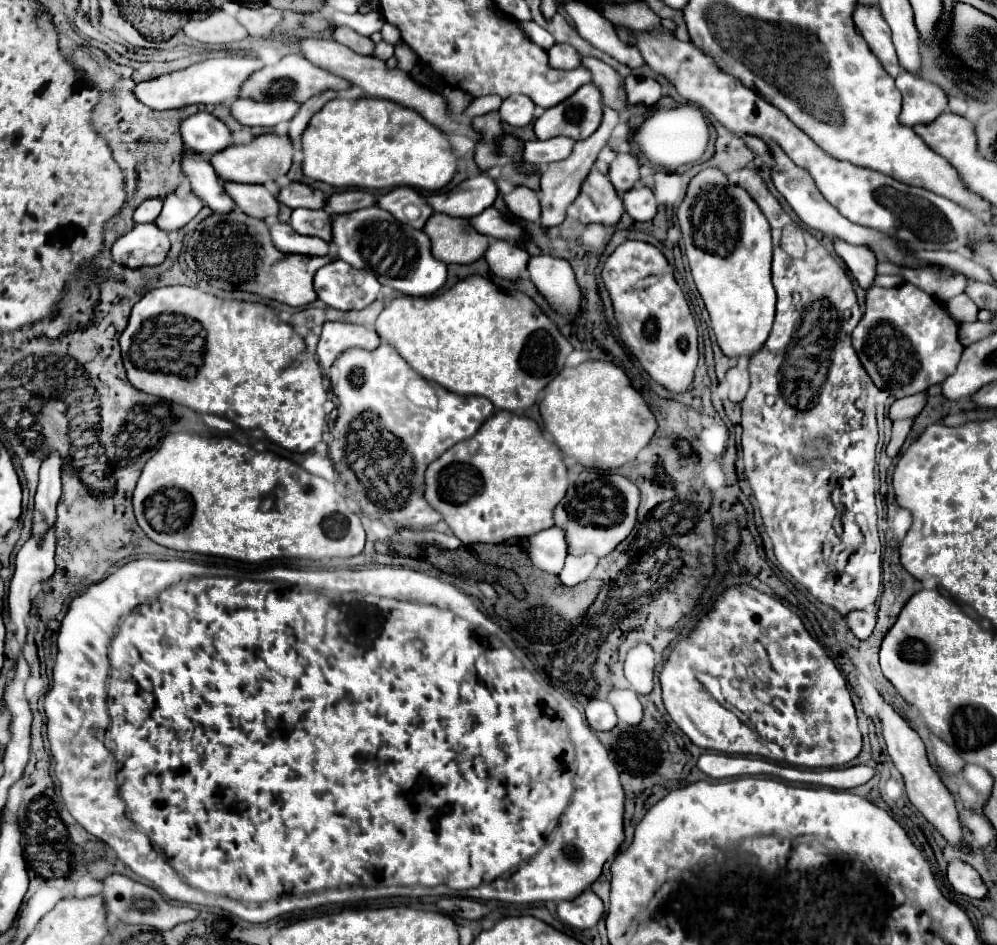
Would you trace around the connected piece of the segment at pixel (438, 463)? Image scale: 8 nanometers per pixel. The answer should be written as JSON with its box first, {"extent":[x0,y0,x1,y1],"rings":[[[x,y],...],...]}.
{"extent":[426,411,568,543],"rings":[[[496,411],[472,439],[456,443],[426,469],[426,501],[444,517],[452,533],[464,543],[502,543],[510,537],[528,537],[554,525],[552,513],[568,489],[566,465],[554,443],[548,443],[536,421]]]}

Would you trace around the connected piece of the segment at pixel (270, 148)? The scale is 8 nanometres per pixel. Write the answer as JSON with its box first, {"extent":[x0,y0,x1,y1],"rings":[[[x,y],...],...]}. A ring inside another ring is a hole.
{"extent":[210,133,292,185],"rings":[[[274,133],[260,135],[248,145],[232,145],[216,155],[210,157],[210,163],[216,171],[216,175],[222,181],[234,181],[234,183],[256,183],[266,185],[278,181],[282,175],[290,171],[292,163],[292,141],[288,137],[280,137]]]}

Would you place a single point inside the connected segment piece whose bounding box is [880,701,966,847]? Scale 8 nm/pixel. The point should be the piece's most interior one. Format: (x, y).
(927, 793)

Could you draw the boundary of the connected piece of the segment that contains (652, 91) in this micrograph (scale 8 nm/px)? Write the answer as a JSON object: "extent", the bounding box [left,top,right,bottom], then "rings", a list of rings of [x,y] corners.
{"extent":[624,75,662,105],"rings":[[[628,75],[624,79],[628,103],[644,103],[644,105],[654,105],[662,97],[662,87],[654,79],[640,79],[634,75]]]}

